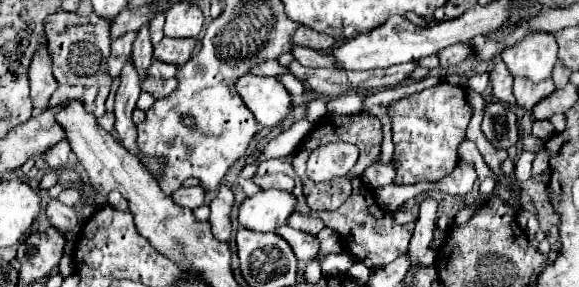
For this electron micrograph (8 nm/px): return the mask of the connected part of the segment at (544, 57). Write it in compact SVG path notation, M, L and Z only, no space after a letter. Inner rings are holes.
M536 31L520 39L516 45L502 51L502 61L514 77L526 77L530 81L542 81L552 77L552 69L558 57L558 43L554 33Z

